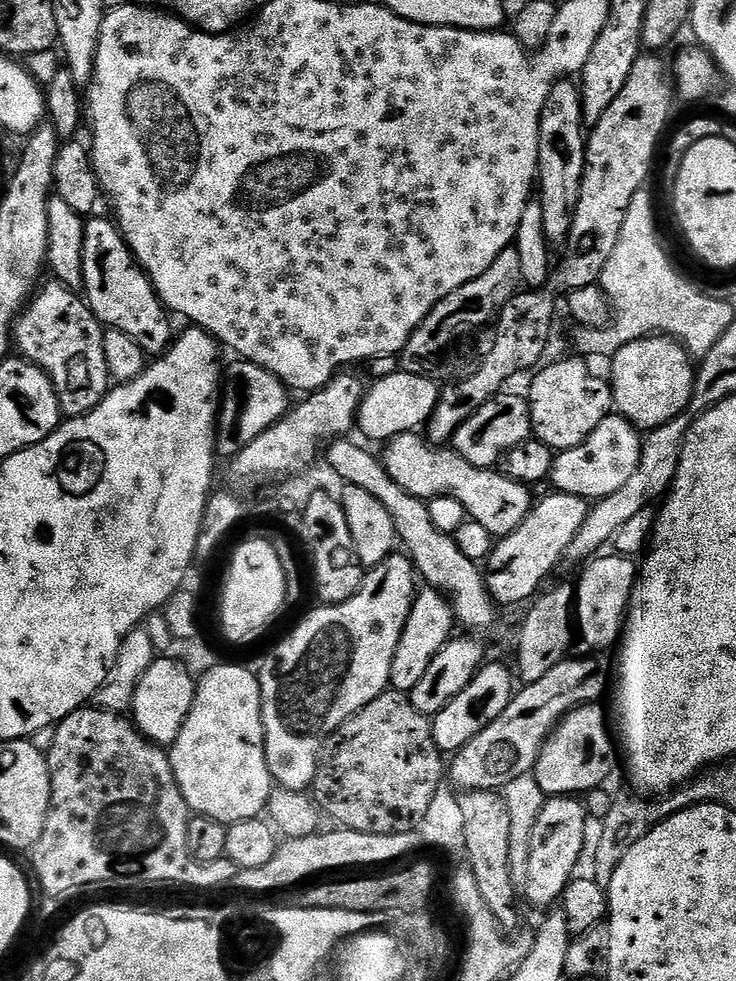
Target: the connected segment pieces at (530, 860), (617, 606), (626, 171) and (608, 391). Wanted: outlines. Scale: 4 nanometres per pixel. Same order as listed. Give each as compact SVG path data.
M554 796L545 799L534 830L530 833L530 854L526 858L526 874L522 877L522 892L539 910L547 910L561 903L569 882L577 875L576 863L588 840L588 812L575 796Z
M600 554L597 555L595 558L587 561L583 565L582 571L584 573L580 576L580 581L575 581L575 605L574 605L574 628L575 631L578 633L578 644L580 642L581 646L584 648L589 648L589 653L592 654L600 654L596 652L604 652L607 648L615 649L617 647L618 641L621 639L622 633L624 631L624 626L626 623L626 617L628 614L628 605L632 603L632 592L636 589L636 578L638 575L638 564L635 559L629 558L627 556L621 556L619 554L611 554L612 556L604 556L608 554Z
M642 54L634 62L621 93L592 125L585 141L582 189L571 220L563 254L551 273L547 286L567 294L595 285L610 260L625 221L630 199L650 172L660 134L672 110L674 86L667 64L658 54Z
M575 359L560 360L557 364L545 363L535 373L537 376L533 378L528 392L526 391L532 419L532 436L557 453L586 442L586 438L594 434L598 422L602 422L602 418L610 415L614 408L611 383L605 377L603 380L602 377L595 376L584 365L587 363L583 359Z

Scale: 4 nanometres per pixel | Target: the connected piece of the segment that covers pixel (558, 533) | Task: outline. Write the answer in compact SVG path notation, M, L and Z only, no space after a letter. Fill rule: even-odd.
M553 491L552 496L544 496L535 501L532 509L526 514L526 518L509 536L499 537L495 541L492 553L486 561L486 571L484 572L484 584L488 588L488 593L492 595L493 601L504 604L520 604L531 601L533 597L541 591L540 583L559 566L568 555L570 542L574 540L574 534L582 528L582 522L586 522L588 517L589 501L583 500L581 496L566 494L565 492Z

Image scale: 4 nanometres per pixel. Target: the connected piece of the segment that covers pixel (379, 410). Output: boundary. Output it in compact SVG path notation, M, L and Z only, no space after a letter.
M393 370L384 376L376 385L369 387L360 403L360 411L356 414L358 432L368 440L387 442L394 436L404 432L416 432L427 425L430 414L434 414L434 406L440 396L441 385L430 378L418 378L418 374L406 374Z

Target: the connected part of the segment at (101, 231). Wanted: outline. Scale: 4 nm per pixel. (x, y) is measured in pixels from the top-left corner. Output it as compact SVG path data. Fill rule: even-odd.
M89 219L84 225L83 299L105 329L113 328L122 330L122 334L130 334L130 338L142 346L145 357L159 358L167 352L174 339L169 313L156 297L148 275L137 265L119 227L111 219L96 219Z

